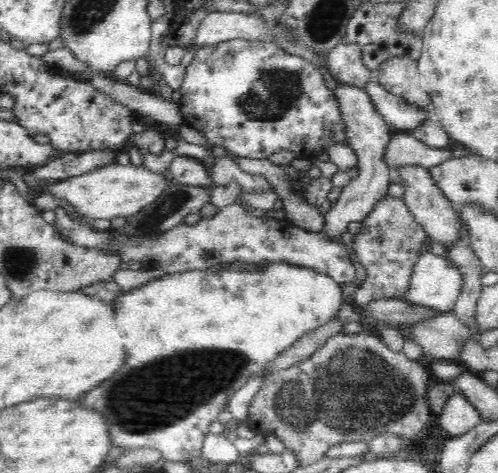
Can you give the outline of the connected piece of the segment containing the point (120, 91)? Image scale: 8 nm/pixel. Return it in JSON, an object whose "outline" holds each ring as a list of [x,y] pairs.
{"outline":[[[82,76],[82,78],[90,80],[90,84],[94,84],[94,87],[103,93],[110,94],[110,97],[126,105],[140,117],[148,116],[150,120],[166,124],[169,130],[174,130],[184,124],[176,98],[166,100],[164,97],[146,93],[138,86],[127,82],[120,84],[120,81],[114,82],[102,76]]]}

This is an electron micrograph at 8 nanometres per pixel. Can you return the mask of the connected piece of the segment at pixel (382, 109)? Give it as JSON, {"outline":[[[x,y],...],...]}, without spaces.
{"outline":[[[372,80],[366,84],[364,89],[370,95],[378,114],[381,114],[392,128],[410,132],[414,128],[418,128],[422,122],[433,117],[432,109],[422,109],[420,106],[410,103],[404,96],[390,94],[381,87],[379,82]]]}

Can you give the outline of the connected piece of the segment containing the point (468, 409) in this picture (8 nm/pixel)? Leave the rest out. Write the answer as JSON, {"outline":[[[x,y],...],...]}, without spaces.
{"outline":[[[456,391],[444,404],[444,410],[437,420],[446,434],[455,437],[471,431],[480,424],[482,417],[469,400]]]}

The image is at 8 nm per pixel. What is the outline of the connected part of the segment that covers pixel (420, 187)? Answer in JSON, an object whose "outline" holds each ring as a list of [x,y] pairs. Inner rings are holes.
{"outline":[[[403,164],[392,168],[394,176],[404,186],[404,196],[401,197],[414,222],[426,232],[430,240],[438,241],[444,246],[452,246],[458,240],[458,226],[460,217],[454,211],[455,204],[449,201],[438,188],[436,181],[430,174],[430,169],[418,165]]]}

